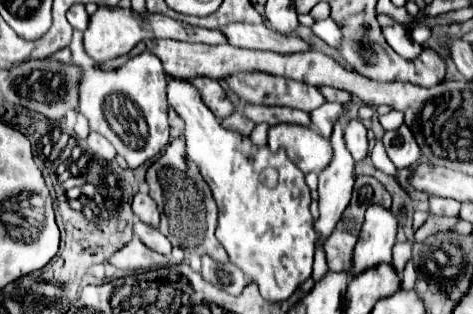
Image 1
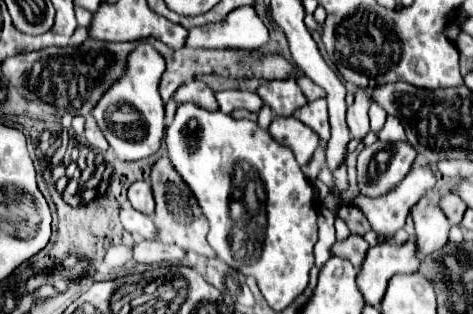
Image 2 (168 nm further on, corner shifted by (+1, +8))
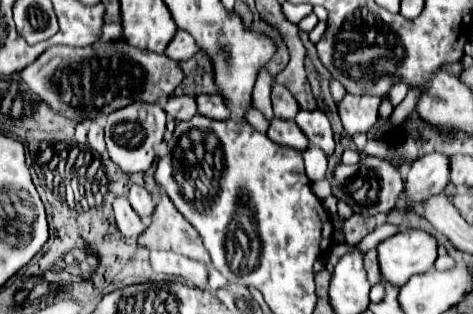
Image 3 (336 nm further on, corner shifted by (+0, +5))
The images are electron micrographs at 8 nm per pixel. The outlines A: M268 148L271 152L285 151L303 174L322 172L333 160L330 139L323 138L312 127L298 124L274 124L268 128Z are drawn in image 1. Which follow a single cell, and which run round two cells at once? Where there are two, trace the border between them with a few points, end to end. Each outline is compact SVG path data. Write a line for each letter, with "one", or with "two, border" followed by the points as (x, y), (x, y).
A: one

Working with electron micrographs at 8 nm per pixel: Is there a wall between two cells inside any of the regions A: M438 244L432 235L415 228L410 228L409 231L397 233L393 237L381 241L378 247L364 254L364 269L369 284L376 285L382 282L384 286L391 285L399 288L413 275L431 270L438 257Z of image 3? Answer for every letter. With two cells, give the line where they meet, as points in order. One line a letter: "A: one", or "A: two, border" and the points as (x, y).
A: two, border (376, 248), (378, 272), (381, 281)

